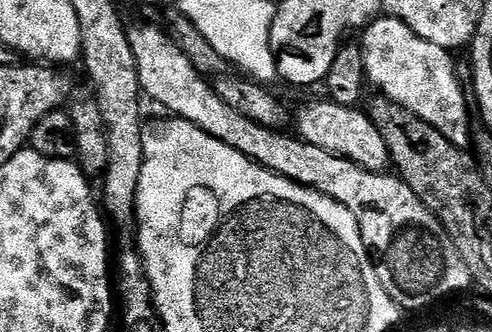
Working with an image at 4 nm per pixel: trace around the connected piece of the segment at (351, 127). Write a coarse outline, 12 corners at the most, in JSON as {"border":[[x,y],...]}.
{"border":[[324,98],[295,135],[371,172],[388,147],[367,111]]}

